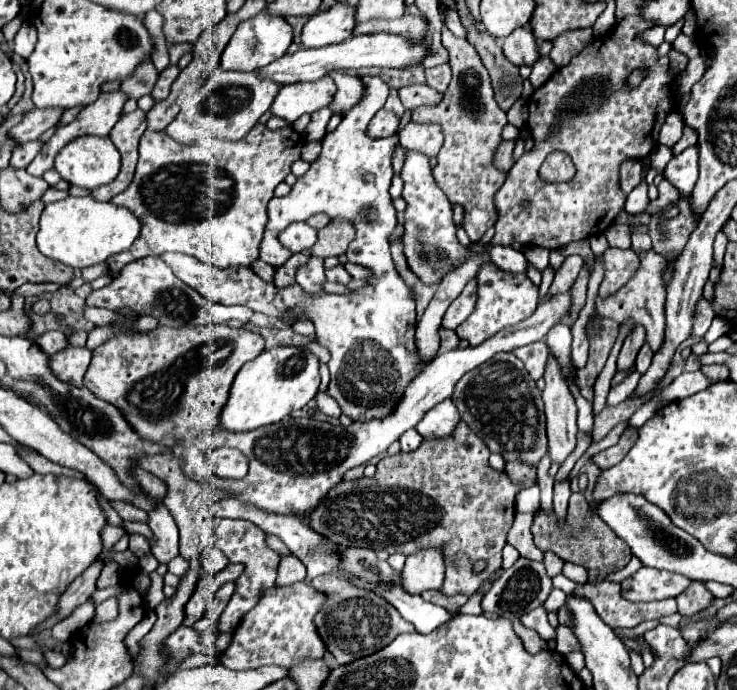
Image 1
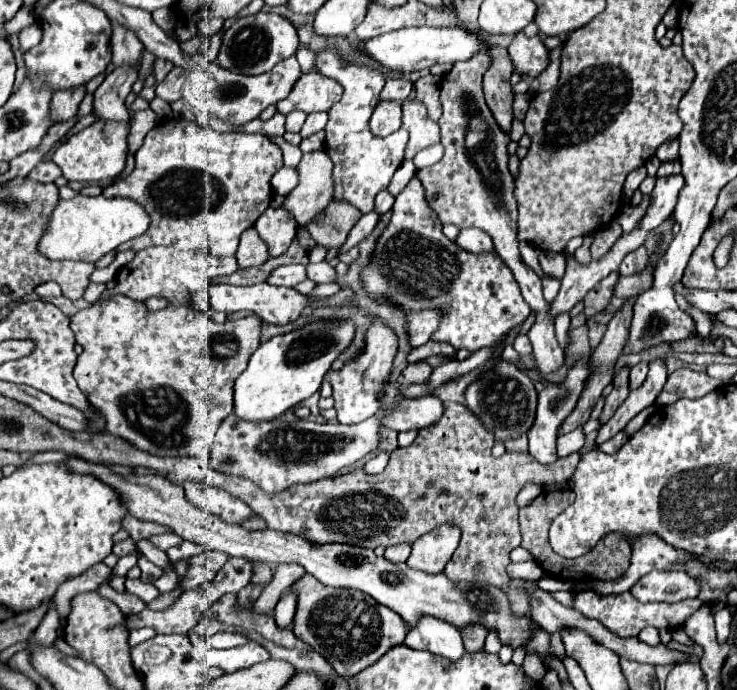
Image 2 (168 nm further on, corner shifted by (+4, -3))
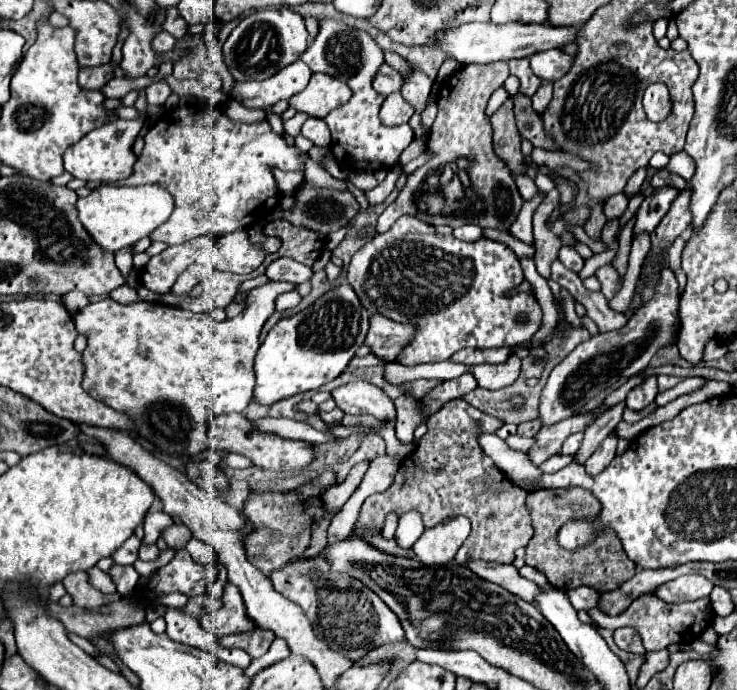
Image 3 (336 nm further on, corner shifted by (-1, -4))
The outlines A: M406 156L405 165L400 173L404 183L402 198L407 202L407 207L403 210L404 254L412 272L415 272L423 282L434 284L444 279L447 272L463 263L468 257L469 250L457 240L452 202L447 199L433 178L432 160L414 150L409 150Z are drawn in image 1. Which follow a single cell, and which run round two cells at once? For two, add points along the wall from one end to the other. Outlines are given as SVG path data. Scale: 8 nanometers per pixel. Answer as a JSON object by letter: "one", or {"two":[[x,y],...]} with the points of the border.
{"A":"one"}

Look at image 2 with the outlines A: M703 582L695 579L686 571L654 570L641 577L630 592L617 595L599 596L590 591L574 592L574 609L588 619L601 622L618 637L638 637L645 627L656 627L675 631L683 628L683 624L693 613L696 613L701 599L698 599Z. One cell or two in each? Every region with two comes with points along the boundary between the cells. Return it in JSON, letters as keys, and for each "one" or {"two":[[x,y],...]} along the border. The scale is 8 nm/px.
{"A":{"two":[[631,591],[632,596],[641,602],[677,602],[682,598],[696,598]]}}

